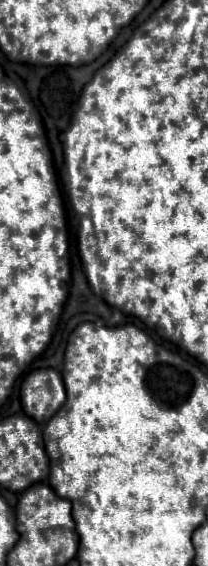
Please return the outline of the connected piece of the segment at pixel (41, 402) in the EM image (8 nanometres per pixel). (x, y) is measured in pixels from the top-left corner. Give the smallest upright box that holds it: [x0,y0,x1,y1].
[21,369,65,423]

